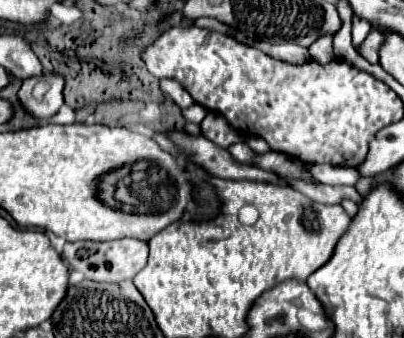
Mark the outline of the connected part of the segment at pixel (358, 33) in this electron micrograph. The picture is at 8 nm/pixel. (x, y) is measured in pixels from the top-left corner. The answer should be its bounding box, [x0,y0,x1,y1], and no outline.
[352,16,370,44]

